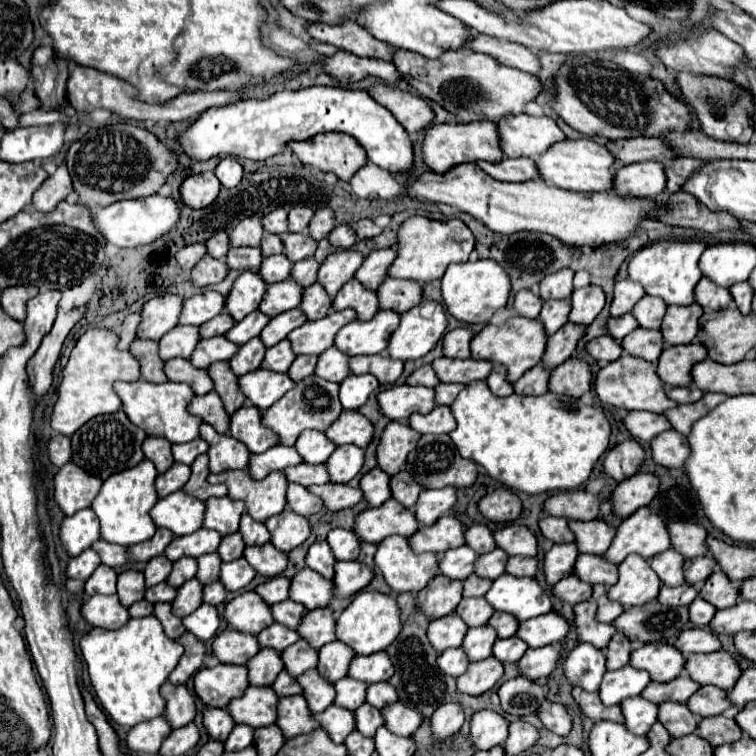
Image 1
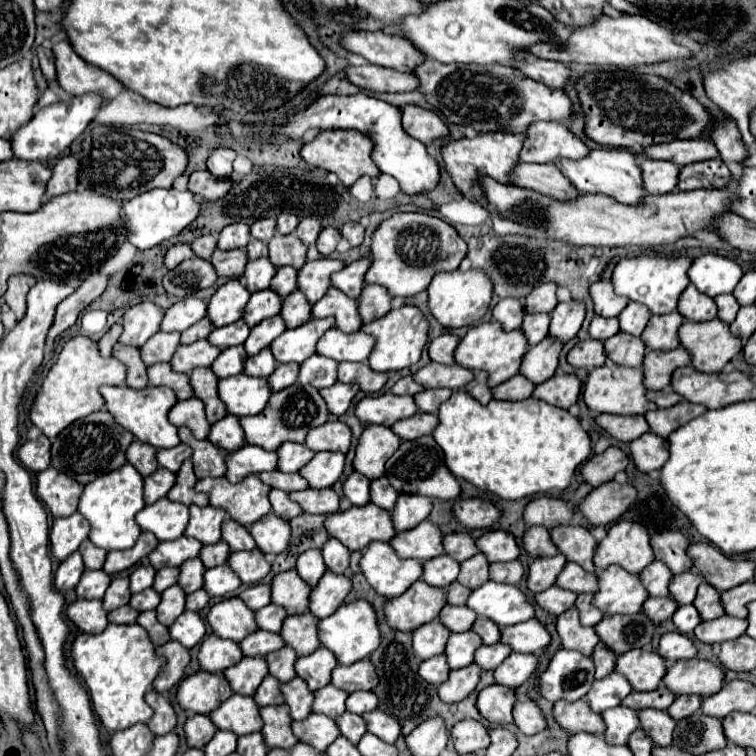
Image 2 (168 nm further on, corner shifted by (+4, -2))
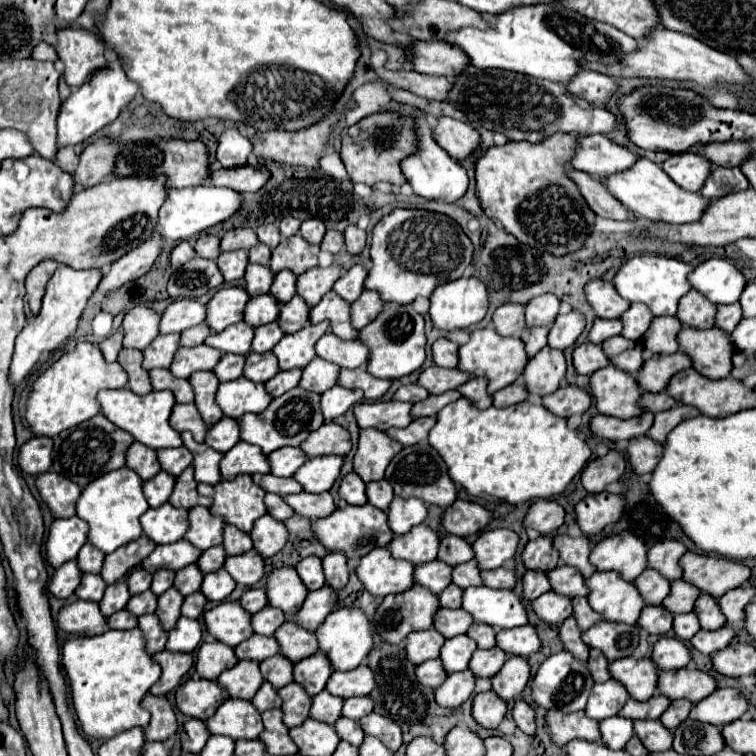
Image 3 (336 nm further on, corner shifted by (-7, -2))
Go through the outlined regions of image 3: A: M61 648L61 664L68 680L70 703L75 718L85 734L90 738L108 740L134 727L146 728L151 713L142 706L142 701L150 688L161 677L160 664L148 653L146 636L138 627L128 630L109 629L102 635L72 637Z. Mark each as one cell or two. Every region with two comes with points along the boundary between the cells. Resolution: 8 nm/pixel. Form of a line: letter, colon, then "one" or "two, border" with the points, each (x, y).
A: one

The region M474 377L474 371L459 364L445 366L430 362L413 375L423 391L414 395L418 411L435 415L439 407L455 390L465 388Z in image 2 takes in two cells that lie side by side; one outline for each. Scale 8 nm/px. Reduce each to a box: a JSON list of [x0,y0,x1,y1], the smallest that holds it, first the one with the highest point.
[[413,362,474,391],[414,388,453,415]]

